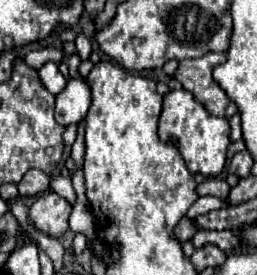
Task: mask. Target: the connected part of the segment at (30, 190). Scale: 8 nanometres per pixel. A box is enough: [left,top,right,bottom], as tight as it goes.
[18,168,50,196]

